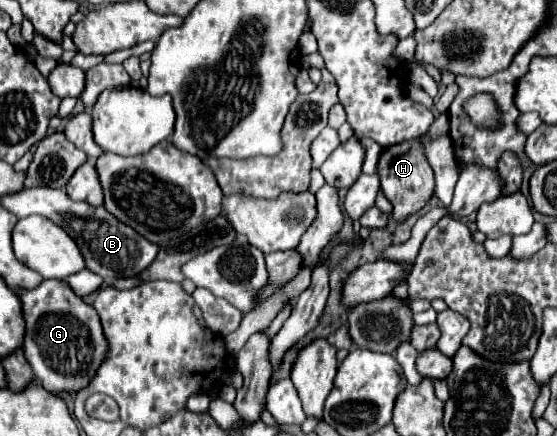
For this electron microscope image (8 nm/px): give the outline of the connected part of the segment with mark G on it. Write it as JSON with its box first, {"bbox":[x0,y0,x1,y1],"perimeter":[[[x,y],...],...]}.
{"bbox":[17,280,107,392],"perimeter":[[[43,280],[33,290],[19,290],[17,292],[23,302],[23,314],[27,322],[25,332],[25,344],[23,352],[27,362],[33,366],[33,372],[41,386],[47,392],[79,392],[91,384],[91,378],[95,378],[99,366],[107,358],[107,338],[103,338],[103,328],[99,322],[99,316],[93,306],[85,304],[65,282],[61,280]]]}

